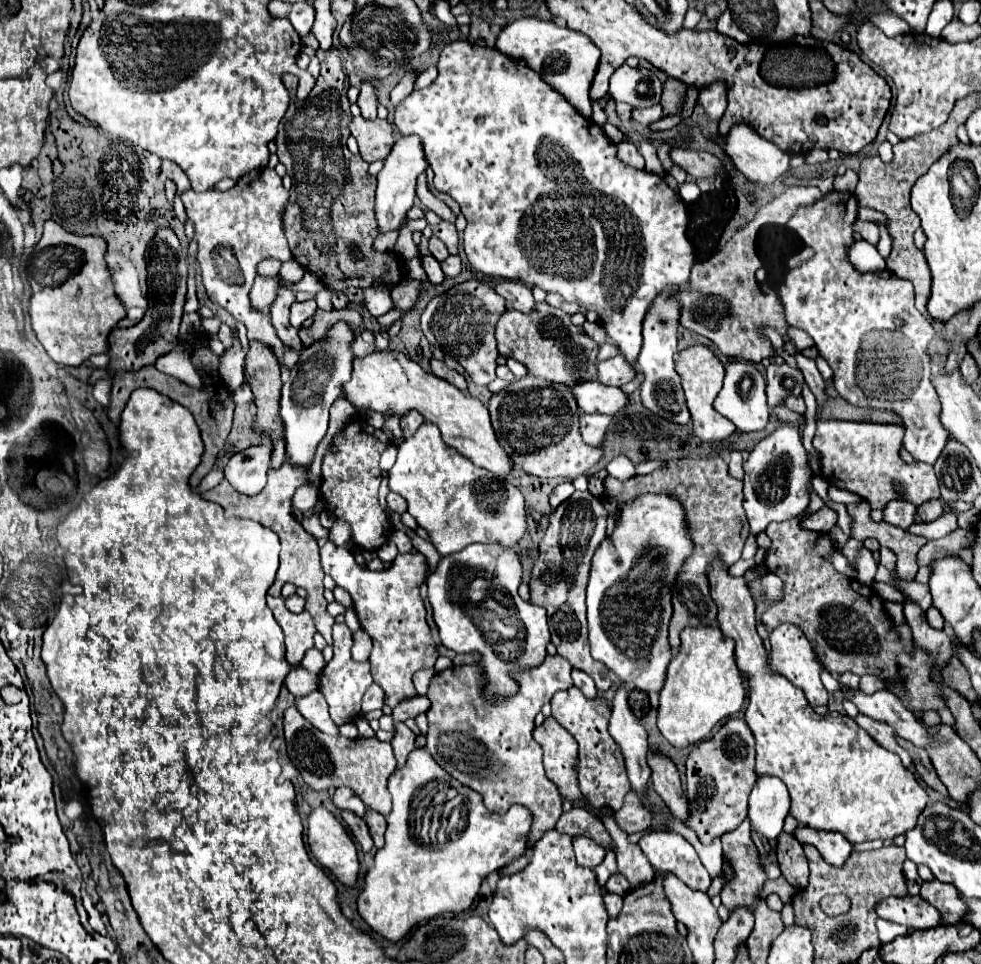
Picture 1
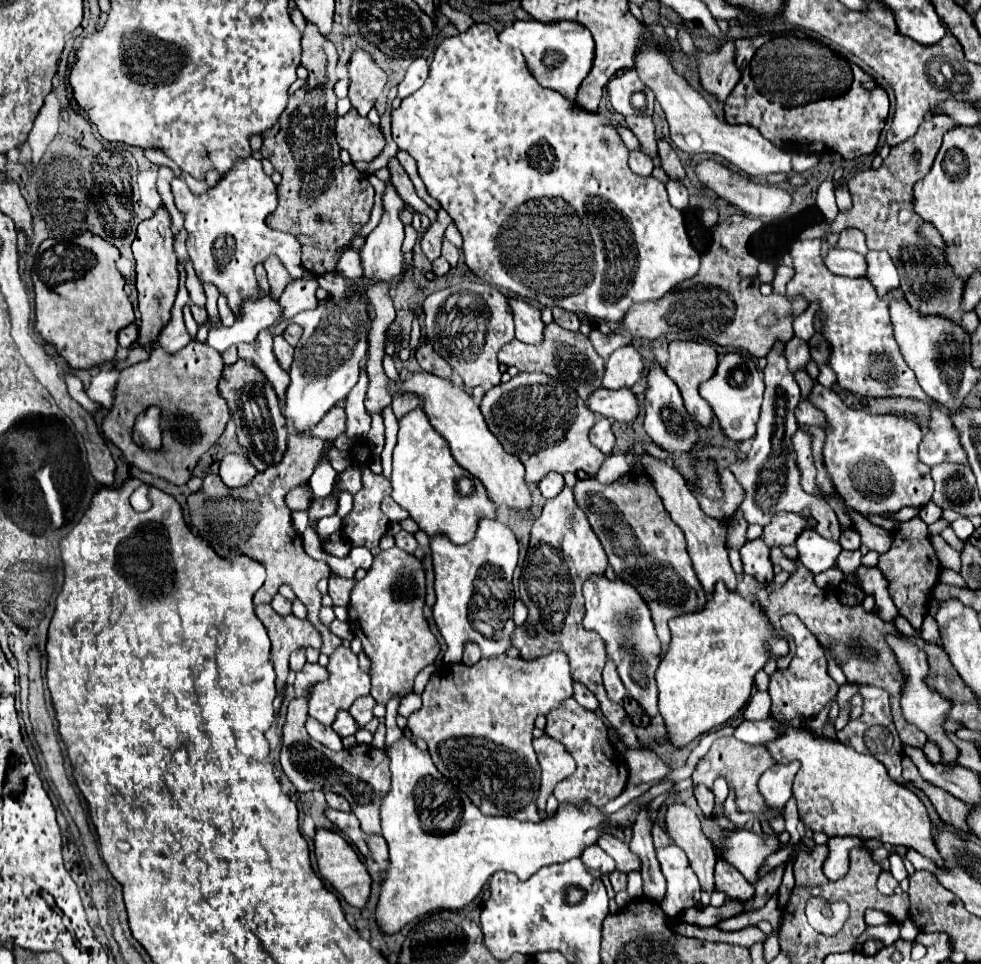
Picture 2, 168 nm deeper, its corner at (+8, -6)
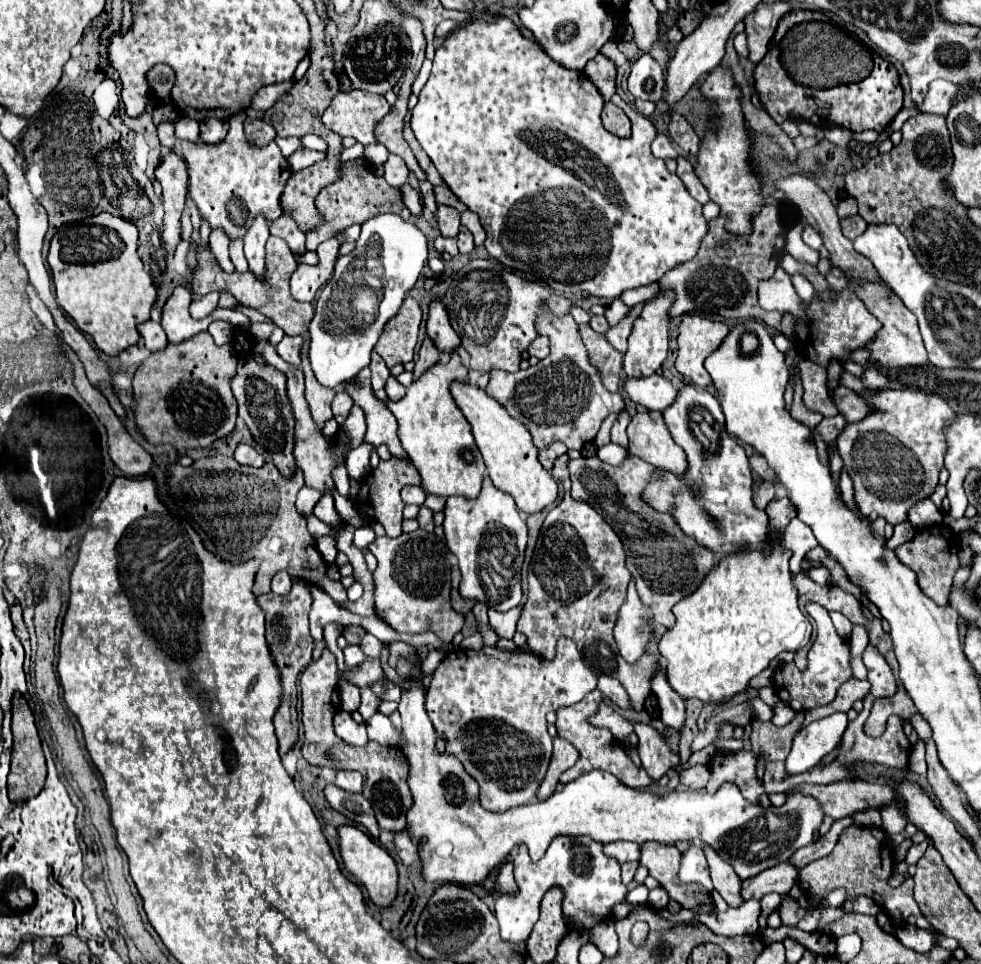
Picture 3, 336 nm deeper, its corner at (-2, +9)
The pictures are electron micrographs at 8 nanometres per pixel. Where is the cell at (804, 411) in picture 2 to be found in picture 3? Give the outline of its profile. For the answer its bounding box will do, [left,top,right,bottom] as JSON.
[829,387,869,423]

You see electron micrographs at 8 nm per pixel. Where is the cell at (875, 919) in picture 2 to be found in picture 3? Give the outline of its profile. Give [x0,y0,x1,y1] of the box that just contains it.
[845,897,879,915]

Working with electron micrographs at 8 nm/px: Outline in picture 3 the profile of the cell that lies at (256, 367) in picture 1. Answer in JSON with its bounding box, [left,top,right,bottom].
[231,355,295,477]

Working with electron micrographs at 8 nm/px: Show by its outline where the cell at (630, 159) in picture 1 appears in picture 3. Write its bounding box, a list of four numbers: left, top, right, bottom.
[651,133,677,159]

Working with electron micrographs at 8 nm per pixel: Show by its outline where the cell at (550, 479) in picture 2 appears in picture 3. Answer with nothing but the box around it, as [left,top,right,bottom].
[539,443,567,471]

